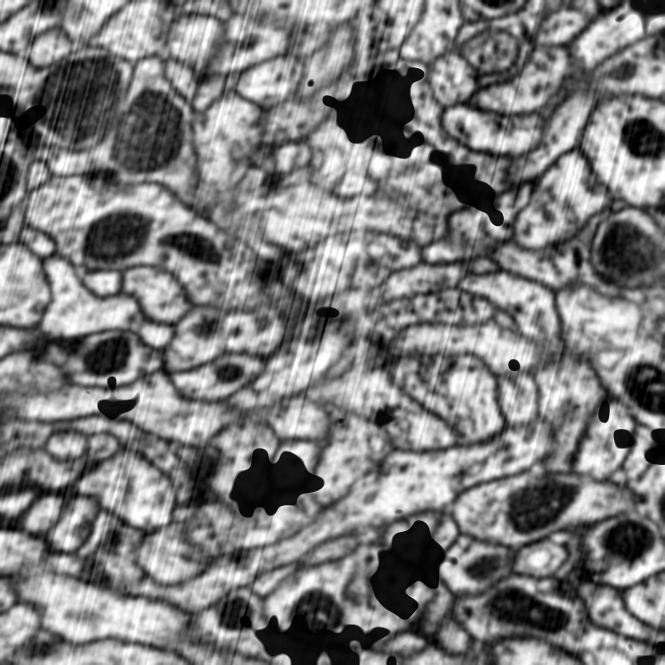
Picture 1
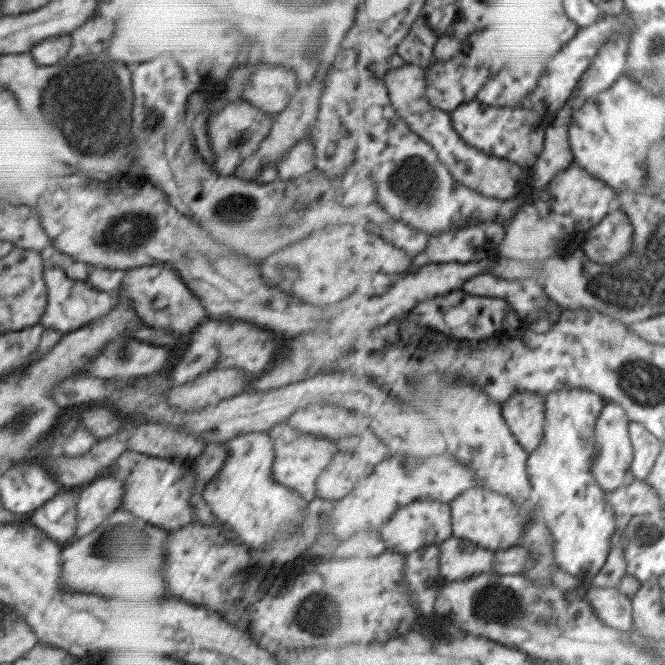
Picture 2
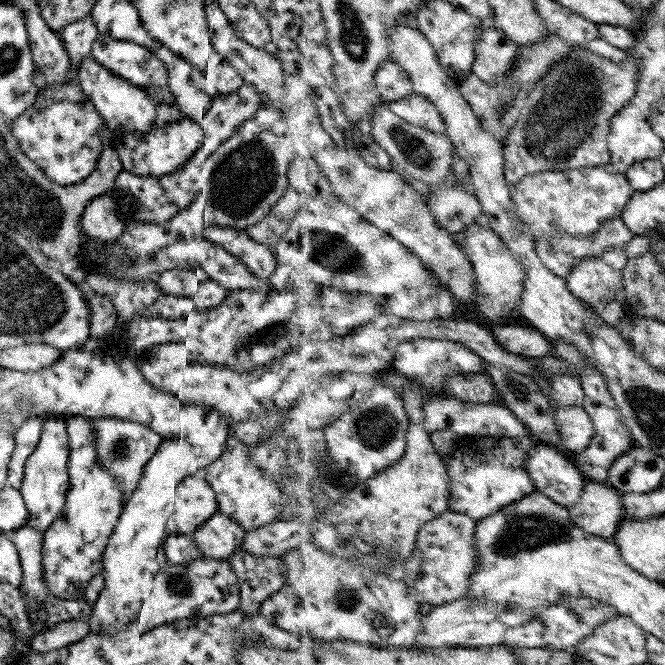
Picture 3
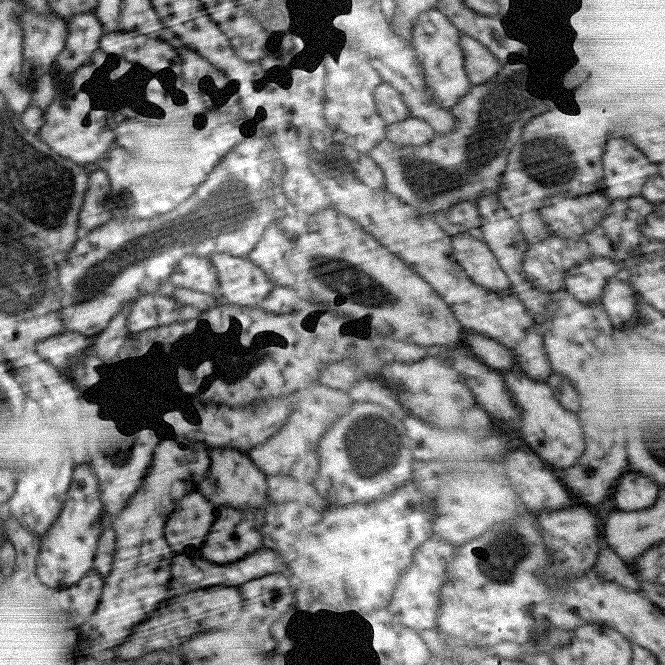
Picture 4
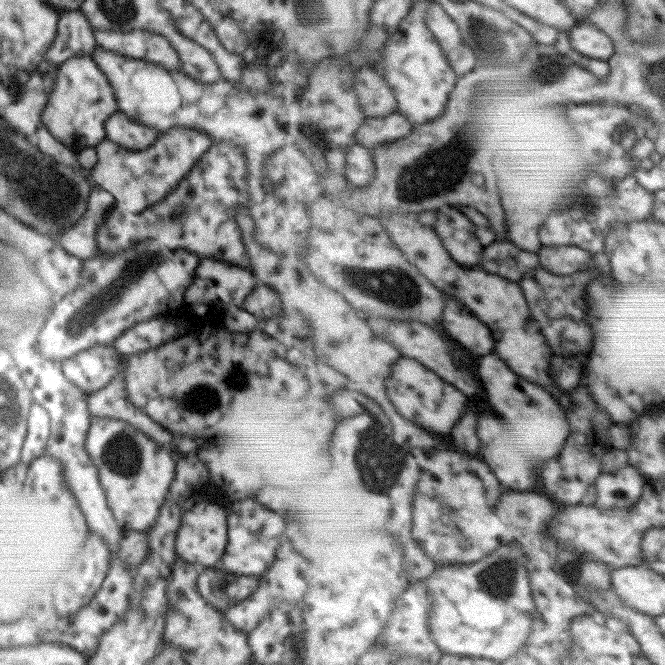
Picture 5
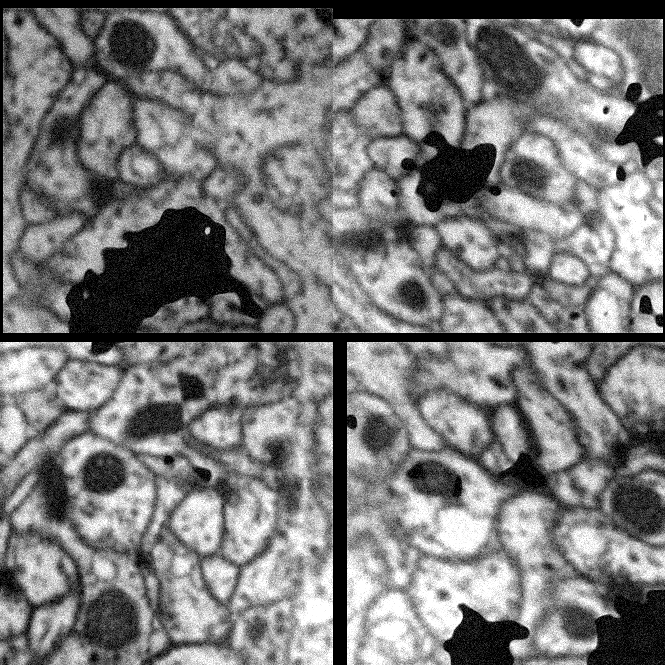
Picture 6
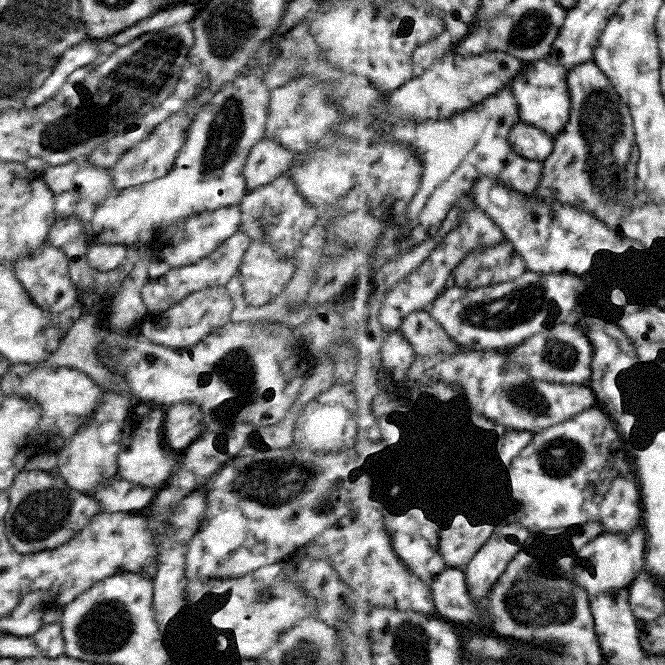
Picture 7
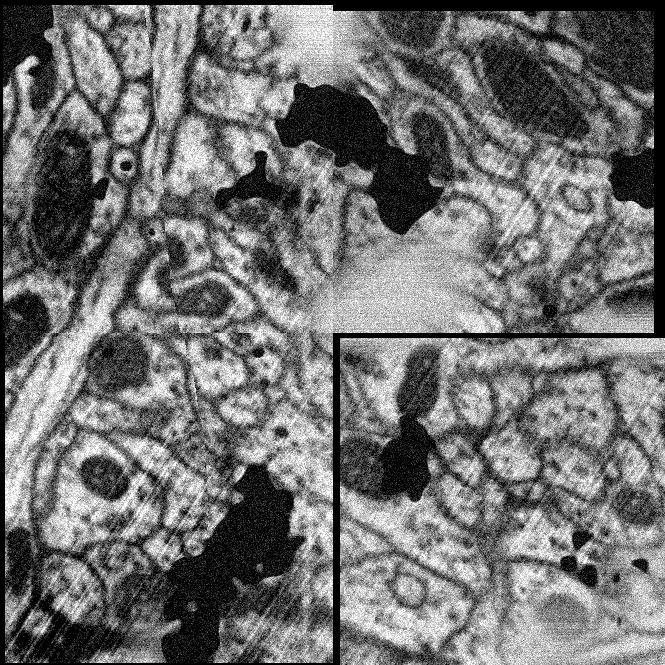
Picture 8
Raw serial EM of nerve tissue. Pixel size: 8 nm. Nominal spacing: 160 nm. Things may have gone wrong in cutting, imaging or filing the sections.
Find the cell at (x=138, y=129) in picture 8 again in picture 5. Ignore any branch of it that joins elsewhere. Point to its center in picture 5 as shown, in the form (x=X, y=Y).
(x=80, y=100)

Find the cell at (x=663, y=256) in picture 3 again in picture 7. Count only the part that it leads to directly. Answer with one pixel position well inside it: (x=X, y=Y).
(x=20, y=216)

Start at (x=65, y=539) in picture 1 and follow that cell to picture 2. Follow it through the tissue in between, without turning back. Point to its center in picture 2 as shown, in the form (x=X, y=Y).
(x=96, y=501)

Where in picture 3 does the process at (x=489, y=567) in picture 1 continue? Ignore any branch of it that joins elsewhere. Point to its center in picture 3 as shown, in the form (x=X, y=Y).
(x=218, y=538)

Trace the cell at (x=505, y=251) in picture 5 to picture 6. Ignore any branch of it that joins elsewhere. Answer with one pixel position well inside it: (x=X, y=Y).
(x=482, y=286)

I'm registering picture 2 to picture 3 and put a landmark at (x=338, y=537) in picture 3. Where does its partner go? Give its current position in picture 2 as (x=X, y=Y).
(x=328, y=554)

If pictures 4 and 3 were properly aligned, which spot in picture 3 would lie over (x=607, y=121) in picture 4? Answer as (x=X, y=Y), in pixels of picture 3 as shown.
(x=609, y=104)

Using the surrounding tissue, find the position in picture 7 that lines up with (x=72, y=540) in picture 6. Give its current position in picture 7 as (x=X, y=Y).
(x=589, y=516)

